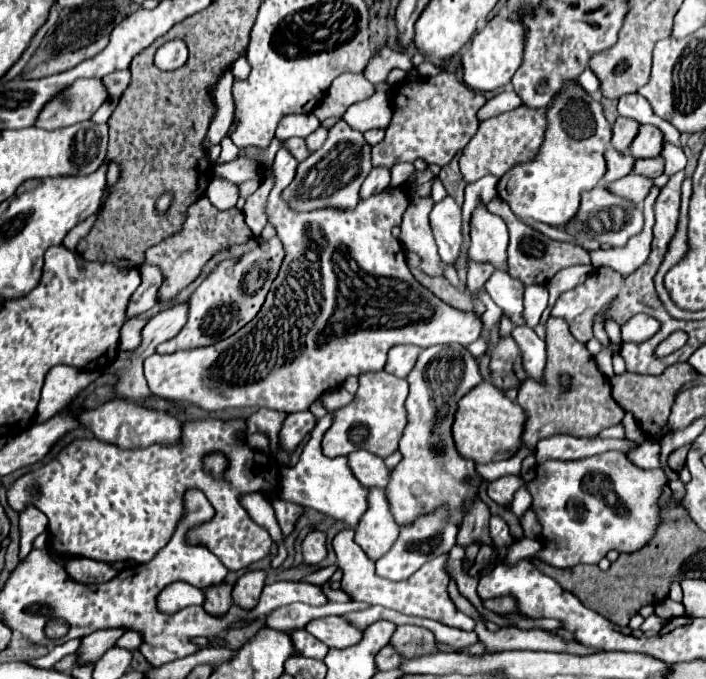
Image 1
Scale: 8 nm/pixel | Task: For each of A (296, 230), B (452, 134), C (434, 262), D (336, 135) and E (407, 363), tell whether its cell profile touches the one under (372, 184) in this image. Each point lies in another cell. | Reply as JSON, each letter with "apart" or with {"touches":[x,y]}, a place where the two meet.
{"A":{"touches":[375,194]},"B":{"touches":[383,165]},"C":"apart","D":{"touches":[363,181]},"E":"apart"}

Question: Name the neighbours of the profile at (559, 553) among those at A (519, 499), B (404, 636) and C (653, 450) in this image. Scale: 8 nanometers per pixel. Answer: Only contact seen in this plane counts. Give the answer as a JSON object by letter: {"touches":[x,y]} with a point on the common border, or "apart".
{"A":{"touches":[530,494]},"B":"apart","C":{"touches":[637,465]}}

